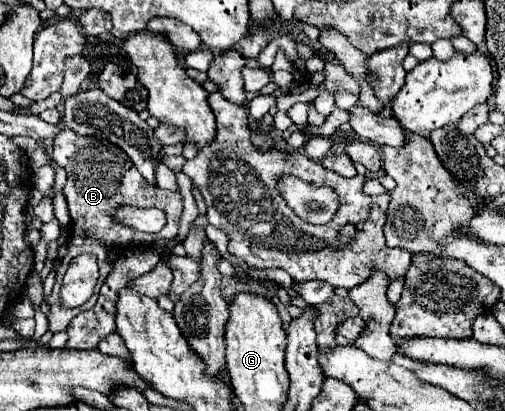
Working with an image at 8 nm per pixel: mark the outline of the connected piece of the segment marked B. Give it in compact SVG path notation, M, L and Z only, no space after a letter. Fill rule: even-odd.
M62 129L56 137L54 137L54 153L52 153L52 159L66 169L68 173L68 181L66 181L66 187L64 187L64 193L66 193L66 201L68 201L68 209L70 209L70 217L72 217L72 223L70 223L70 229L72 229L72 235L70 235L70 251L68 255L62 259L62 265L58 269L58 277L56 277L56 285L52 289L52 293L44 299L48 305L50 305L50 313L48 313L48 327L52 333L56 331L66 331L70 321L78 315L78 309L64 309L60 305L60 299L58 299L58 289L60 289L60 281L68 269L68 263L80 255L80 253L92 253L96 255L98 259L98 267L100 267L100 279L98 279L98 287L96 287L96 293L90 297L90 301L86 301L80 309L90 309L96 305L98 301L98 289L100 285L104 283L106 275L112 271L112 263L108 261L108 251L112 247L128 247L130 243L136 243L136 245L152 245L156 239L174 239L178 237L178 227L180 227L180 217L182 217L182 195L180 193L174 193L174 191L164 191L160 187L152 187L146 183L146 179L138 173L138 169L134 167L134 163L130 161L130 157L116 145L112 145L110 141L106 139L100 139L100 137L82 137L78 133L74 133L72 129ZM122 205L130 205L130 207L158 207L162 209L166 215L168 215L168 225L158 233L158 235L148 235L148 233L140 233L140 231L134 231L130 227L126 227L124 223L120 223L116 217L114 217L114 211Z

